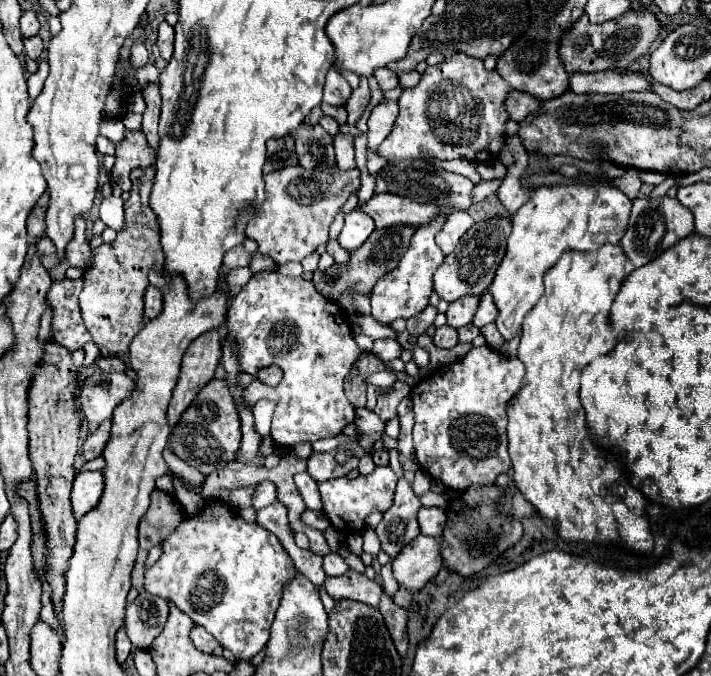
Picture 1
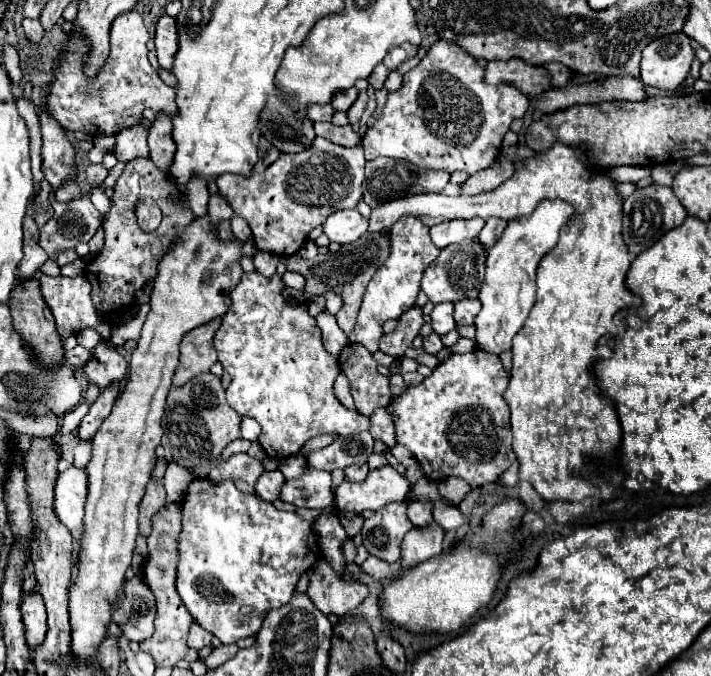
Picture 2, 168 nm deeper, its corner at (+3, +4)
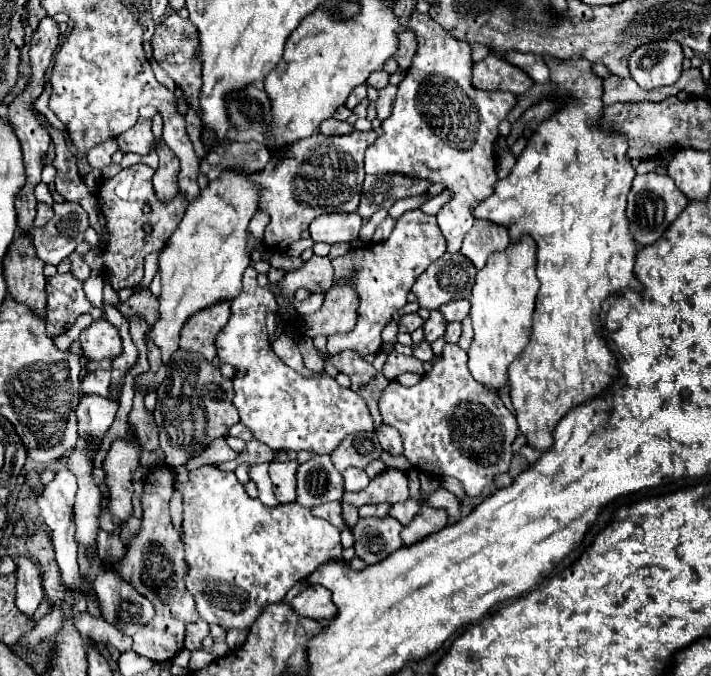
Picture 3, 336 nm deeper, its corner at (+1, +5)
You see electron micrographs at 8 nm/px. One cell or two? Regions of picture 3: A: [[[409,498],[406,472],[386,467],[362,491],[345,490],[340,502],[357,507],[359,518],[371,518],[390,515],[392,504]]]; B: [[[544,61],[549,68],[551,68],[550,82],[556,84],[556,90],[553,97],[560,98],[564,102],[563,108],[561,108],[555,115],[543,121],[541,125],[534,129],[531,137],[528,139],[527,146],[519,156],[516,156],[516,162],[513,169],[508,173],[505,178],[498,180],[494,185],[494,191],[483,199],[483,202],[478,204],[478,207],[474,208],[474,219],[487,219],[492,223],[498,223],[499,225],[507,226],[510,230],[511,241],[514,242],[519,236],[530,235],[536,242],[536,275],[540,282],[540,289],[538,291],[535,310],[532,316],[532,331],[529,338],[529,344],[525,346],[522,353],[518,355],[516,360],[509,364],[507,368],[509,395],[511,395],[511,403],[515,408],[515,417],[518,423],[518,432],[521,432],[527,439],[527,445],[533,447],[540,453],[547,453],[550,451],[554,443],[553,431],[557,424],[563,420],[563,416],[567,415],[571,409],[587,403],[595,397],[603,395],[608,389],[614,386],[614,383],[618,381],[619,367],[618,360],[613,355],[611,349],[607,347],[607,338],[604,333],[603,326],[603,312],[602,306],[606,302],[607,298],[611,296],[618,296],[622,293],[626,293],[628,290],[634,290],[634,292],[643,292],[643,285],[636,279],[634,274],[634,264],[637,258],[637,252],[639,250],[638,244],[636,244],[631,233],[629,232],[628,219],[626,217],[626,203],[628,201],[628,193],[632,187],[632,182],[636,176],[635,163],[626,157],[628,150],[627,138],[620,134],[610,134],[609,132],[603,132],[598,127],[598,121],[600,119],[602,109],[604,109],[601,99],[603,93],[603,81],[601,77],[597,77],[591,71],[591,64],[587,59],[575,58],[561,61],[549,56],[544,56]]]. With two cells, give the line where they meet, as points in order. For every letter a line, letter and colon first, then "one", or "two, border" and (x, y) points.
A: two, border (391, 504), (384, 501), (363, 504), (357, 507)
B: one

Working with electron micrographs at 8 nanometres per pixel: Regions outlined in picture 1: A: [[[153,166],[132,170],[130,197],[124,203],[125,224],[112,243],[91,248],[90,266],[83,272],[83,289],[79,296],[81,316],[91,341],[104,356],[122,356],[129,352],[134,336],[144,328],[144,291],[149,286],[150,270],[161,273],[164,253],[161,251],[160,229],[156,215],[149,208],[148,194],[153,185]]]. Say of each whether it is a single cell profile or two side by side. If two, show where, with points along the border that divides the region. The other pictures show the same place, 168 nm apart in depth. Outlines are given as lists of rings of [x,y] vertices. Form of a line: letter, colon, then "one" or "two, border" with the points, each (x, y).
A: one

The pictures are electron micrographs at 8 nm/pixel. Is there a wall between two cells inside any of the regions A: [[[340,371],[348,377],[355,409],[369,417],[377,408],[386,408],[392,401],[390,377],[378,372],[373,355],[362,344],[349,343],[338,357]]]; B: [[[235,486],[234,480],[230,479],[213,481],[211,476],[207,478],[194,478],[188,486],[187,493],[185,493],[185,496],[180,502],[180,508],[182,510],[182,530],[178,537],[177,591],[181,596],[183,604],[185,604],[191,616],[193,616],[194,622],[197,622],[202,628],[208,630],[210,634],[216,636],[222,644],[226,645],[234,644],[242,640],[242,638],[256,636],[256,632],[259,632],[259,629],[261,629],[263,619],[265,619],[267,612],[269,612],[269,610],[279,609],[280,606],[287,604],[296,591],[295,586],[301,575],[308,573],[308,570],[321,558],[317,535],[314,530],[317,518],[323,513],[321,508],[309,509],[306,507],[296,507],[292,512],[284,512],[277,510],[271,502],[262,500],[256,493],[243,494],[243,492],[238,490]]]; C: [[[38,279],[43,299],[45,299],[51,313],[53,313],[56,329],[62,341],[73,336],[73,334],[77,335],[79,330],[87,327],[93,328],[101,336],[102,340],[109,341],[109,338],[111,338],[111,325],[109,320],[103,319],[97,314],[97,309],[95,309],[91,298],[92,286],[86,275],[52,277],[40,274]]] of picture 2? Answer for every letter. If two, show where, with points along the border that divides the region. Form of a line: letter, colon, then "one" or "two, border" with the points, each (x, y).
A: one
B: one
C: one

